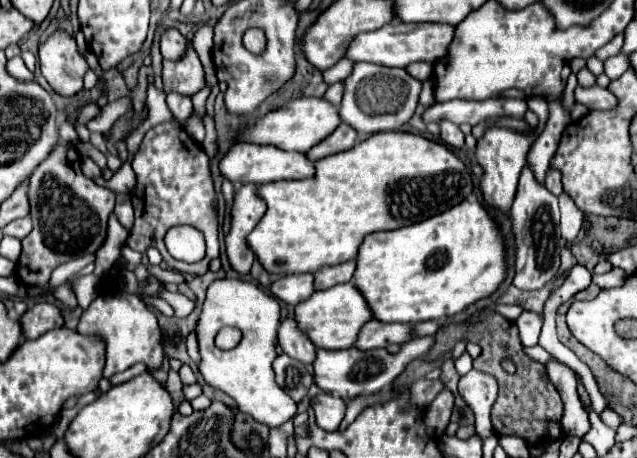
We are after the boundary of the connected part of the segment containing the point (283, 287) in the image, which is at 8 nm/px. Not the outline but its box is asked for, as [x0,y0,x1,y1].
[272,274,316,304]

